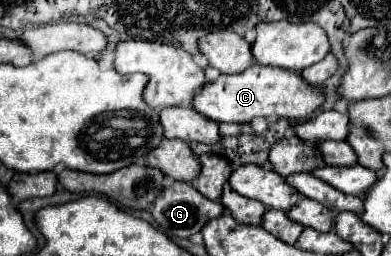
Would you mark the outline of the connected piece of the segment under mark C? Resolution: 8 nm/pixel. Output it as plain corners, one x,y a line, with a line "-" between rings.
253,64
243,74
231,74
231,76
221,74
215,82
207,82
205,88
197,92
191,104
197,108
197,112
201,112
203,116
215,122
245,124
257,116
303,120
303,118
309,118
323,102
325,102
323,88
307,82
299,72

